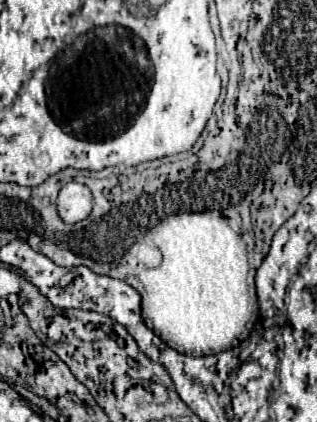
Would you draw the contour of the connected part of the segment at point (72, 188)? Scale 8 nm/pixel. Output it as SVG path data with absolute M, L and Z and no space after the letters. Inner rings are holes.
M69 182L61 188L57 198L57 210L63 222L75 224L79 220L85 220L91 212L91 206L93 206L93 196L87 186Z

